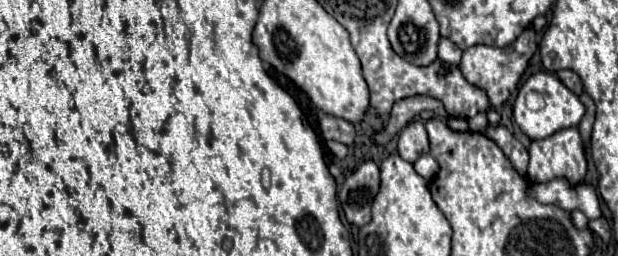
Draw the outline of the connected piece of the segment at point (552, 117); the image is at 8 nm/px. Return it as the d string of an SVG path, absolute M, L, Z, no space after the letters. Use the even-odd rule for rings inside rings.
M536 73L536 75L530 75L522 87L518 89L518 97L516 97L516 103L514 103L514 121L520 125L520 129L530 137L530 139L544 139L552 133L556 133L558 129L564 129L564 127L576 127L578 121L582 119L584 115L584 105L582 101L552 73ZM530 91L538 91L544 95L544 107L540 111L530 111L524 103L524 97L526 93Z

